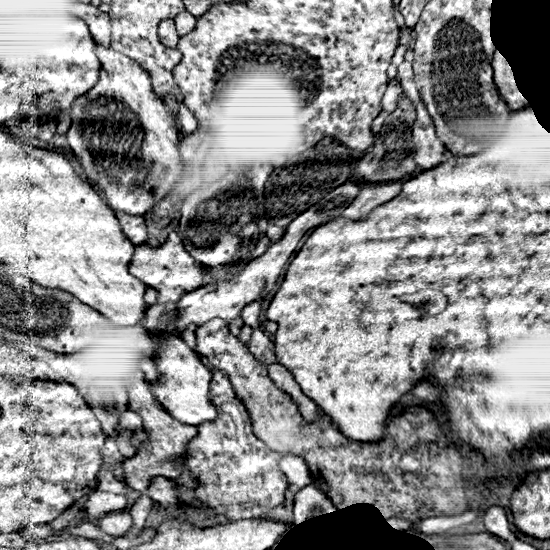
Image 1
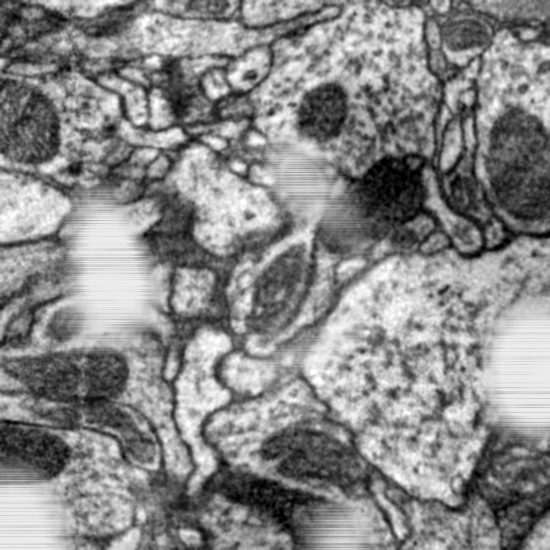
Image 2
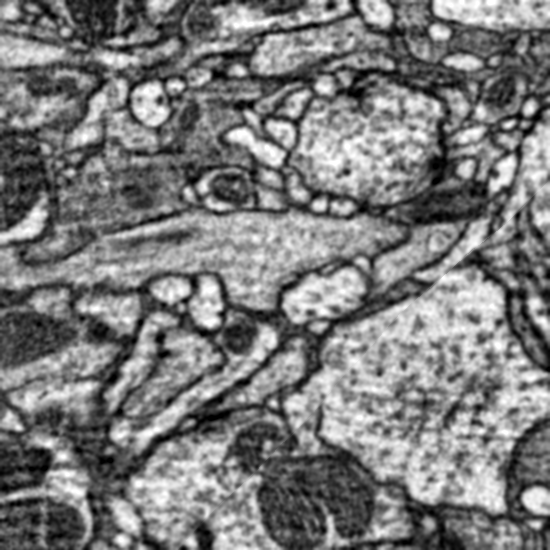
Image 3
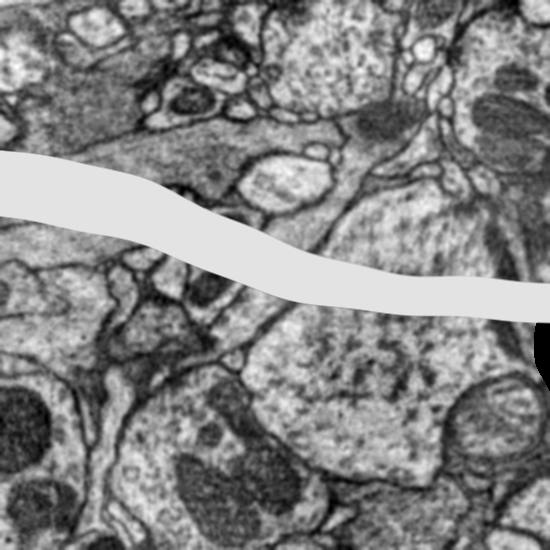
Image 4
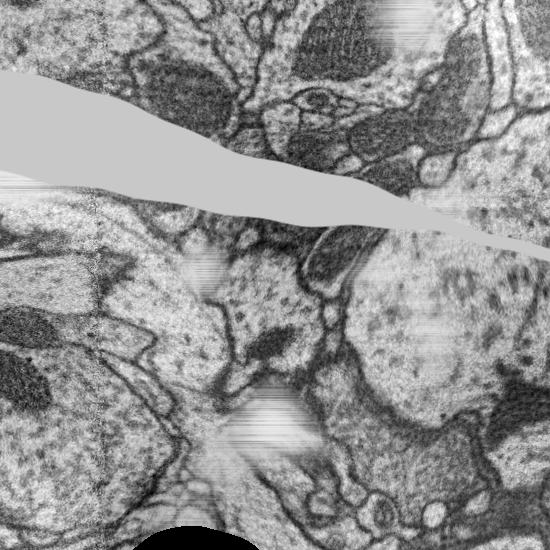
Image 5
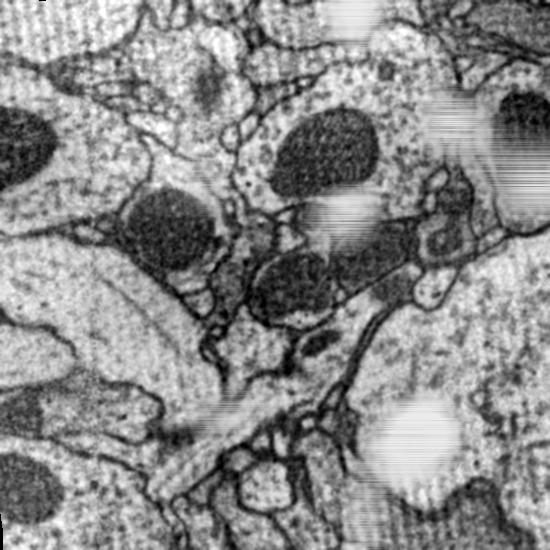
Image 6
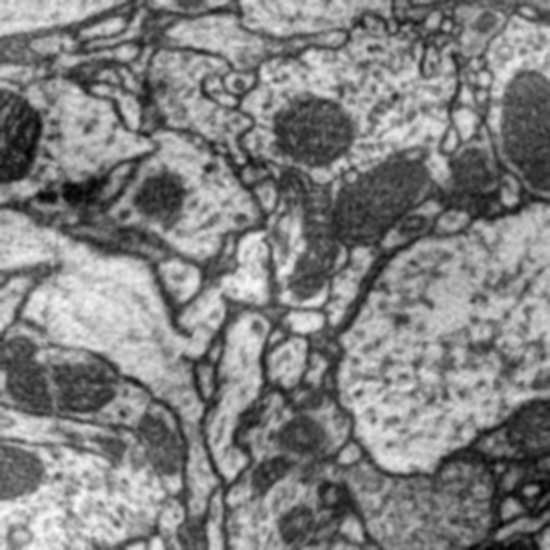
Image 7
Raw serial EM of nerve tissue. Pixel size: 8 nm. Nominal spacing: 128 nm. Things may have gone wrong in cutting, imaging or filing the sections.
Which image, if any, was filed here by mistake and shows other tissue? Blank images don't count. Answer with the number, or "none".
none

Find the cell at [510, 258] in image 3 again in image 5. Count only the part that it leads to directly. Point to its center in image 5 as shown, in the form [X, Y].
[436, 169]

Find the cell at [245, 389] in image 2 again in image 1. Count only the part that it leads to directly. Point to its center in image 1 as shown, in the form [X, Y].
[420, 475]

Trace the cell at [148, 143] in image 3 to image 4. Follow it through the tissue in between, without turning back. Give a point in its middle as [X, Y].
[83, 58]

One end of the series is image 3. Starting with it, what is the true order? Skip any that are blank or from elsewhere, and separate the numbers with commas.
3, 4, 2, 7, 1, 6, 5

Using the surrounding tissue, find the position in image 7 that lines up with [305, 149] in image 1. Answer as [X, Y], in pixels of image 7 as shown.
[375, 169]

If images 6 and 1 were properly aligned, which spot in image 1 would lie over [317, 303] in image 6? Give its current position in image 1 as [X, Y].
[248, 233]

